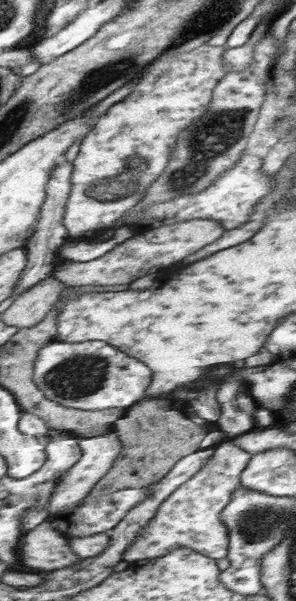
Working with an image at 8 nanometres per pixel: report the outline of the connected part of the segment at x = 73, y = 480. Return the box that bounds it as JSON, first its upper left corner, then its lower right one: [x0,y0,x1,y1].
[50,431,123,516]

